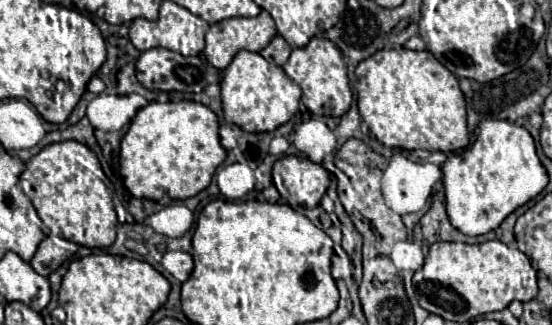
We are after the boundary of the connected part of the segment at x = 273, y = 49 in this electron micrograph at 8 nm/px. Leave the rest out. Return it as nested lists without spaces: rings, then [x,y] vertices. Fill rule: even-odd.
[[[276,35],[272,41],[270,41],[270,45],[265,47],[260,54],[270,62],[270,59],[276,63],[276,65],[284,65],[286,61],[288,61],[288,57],[290,57],[292,51],[292,47],[280,37],[280,35]]]

